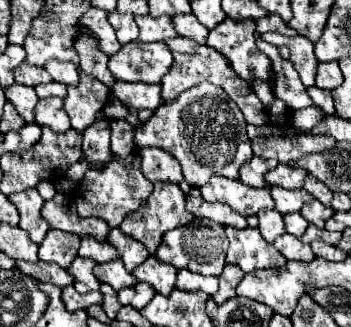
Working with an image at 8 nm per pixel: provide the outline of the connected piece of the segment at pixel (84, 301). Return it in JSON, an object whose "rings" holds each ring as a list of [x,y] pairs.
{"rings":[[[72,285],[62,289],[62,303],[68,311],[78,311],[78,309],[88,309],[90,305],[102,305],[102,293],[100,291],[90,291],[90,293],[78,293]]]}

